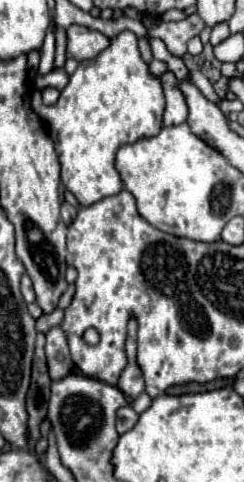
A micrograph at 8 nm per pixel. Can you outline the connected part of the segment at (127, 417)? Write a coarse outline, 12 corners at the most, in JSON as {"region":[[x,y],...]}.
{"region":[[131,406],[117,412],[117,432],[129,432],[137,424]]}

